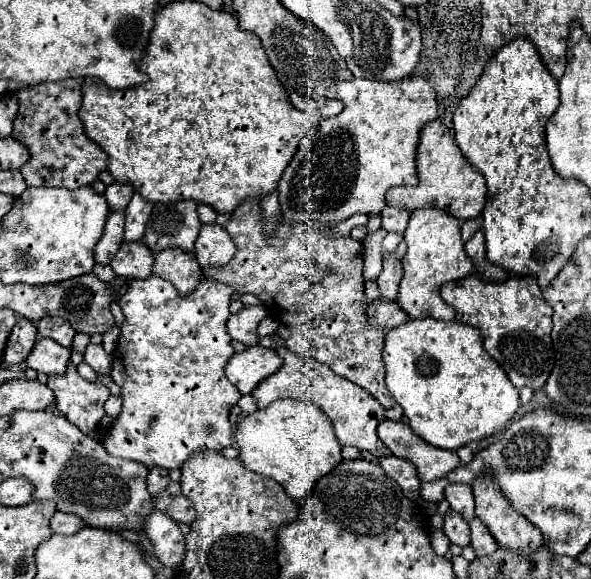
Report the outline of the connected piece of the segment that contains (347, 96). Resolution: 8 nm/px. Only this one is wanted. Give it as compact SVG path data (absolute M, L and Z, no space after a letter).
M408 75L408 79L398 79L394 83L382 83L374 79L338 81L334 83L326 97L338 99L344 103L344 111L336 117L322 119L318 133L310 137L312 141L300 143L294 153L288 169L284 169L278 193L280 193L280 211L282 219L288 223L340 223L354 213L380 213L384 207L384 195L390 187L396 185L416 185L416 149L422 127L438 117L436 93L426 77Z

